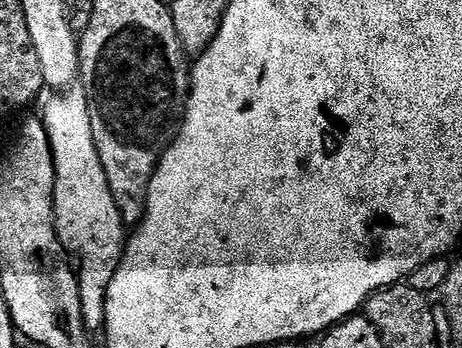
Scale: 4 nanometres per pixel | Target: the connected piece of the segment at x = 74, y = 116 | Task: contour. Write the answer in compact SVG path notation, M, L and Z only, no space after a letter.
M77 83L53 97L56 98L45 107L42 120L48 132L56 168L56 233L69 254L77 262L81 261L81 265L78 265L78 276L84 328L100 331L104 328L110 279L114 279L116 266L124 256L126 226L114 203L102 159L98 159L84 86Z

